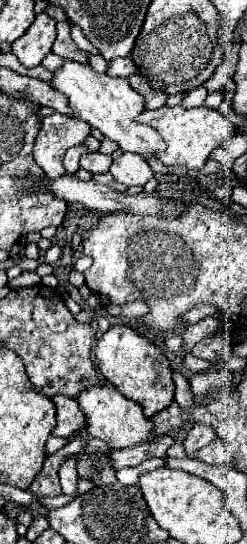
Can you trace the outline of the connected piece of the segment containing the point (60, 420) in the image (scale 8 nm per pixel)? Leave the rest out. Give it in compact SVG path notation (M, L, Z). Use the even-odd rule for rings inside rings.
M59 394L59 396L53 396L51 400L57 408L57 426L53 428L53 436L69 438L85 424L85 414L81 412L79 404L69 396Z

